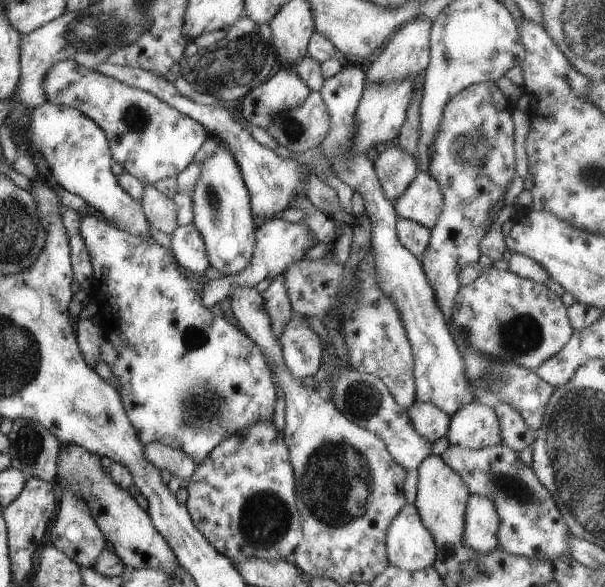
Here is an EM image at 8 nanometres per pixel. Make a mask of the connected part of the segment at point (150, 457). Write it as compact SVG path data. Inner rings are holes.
M158 442L147 443L142 446L144 459L158 469L158 471L168 471L170 475L185 481L192 475L195 463L189 455L183 451L172 449Z

